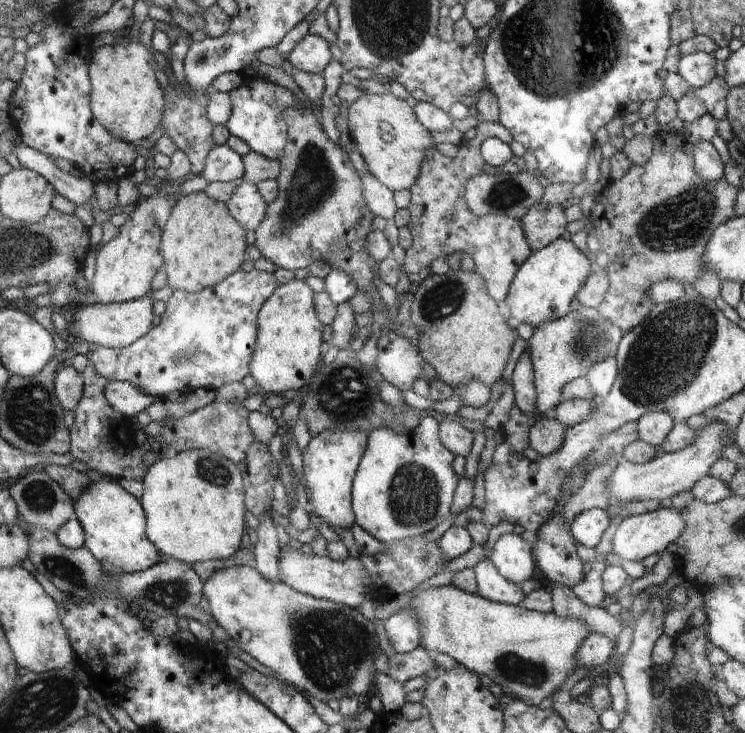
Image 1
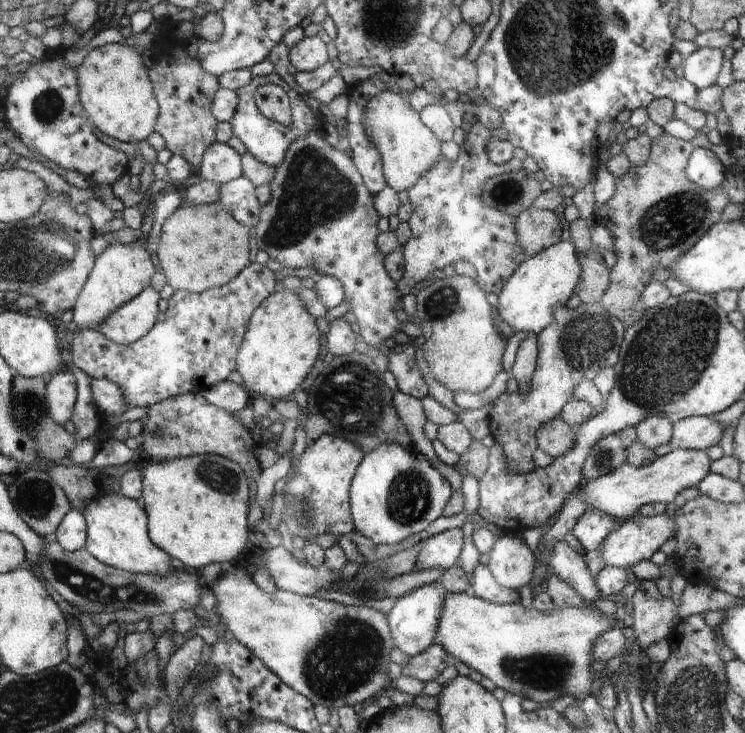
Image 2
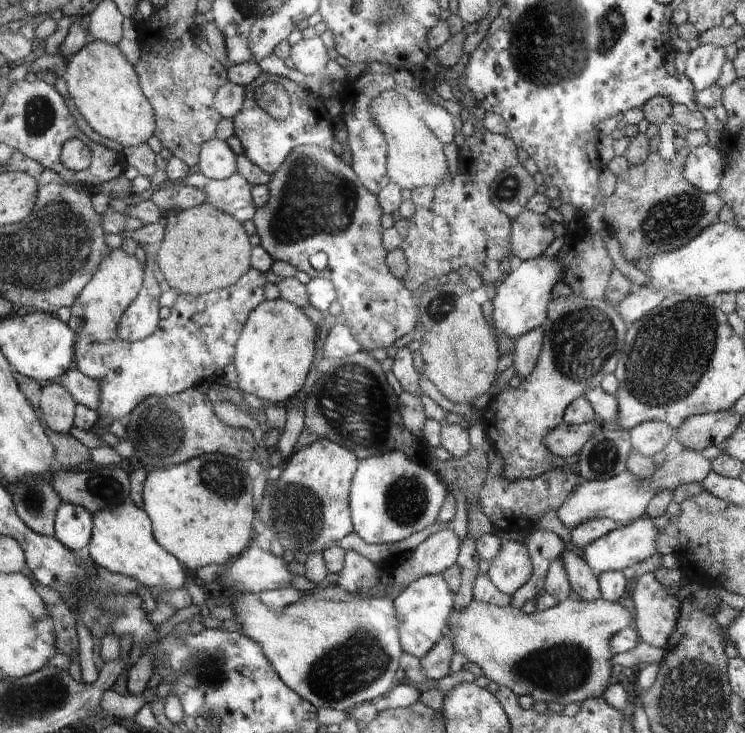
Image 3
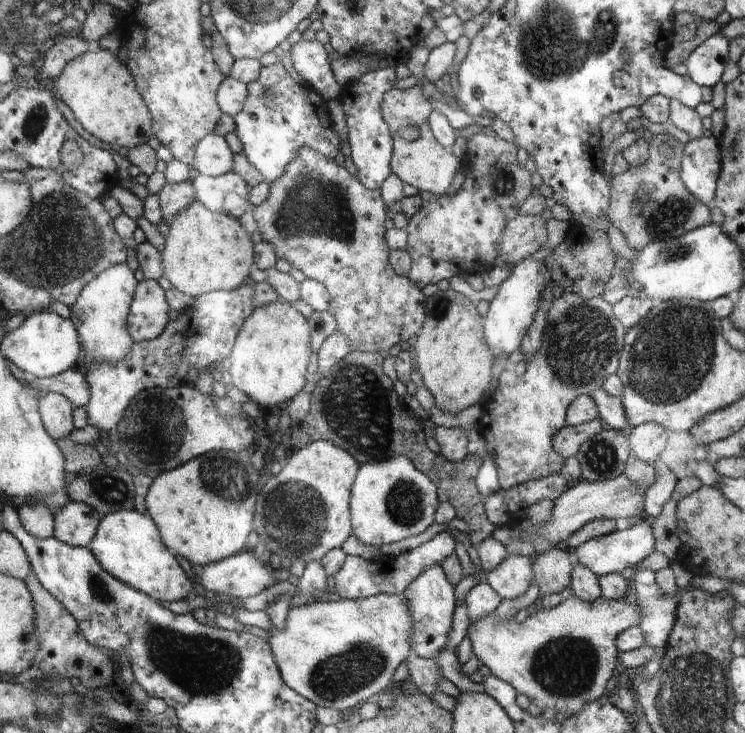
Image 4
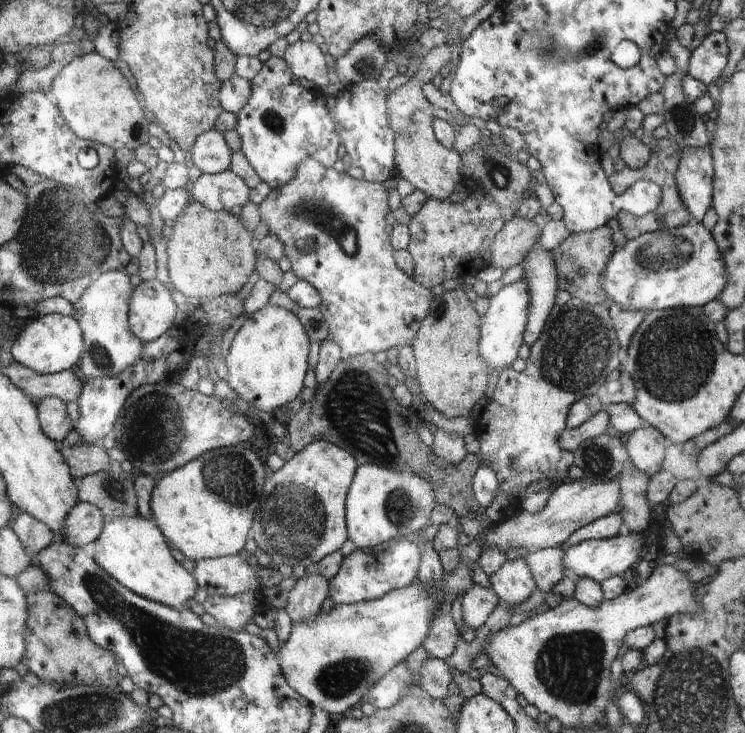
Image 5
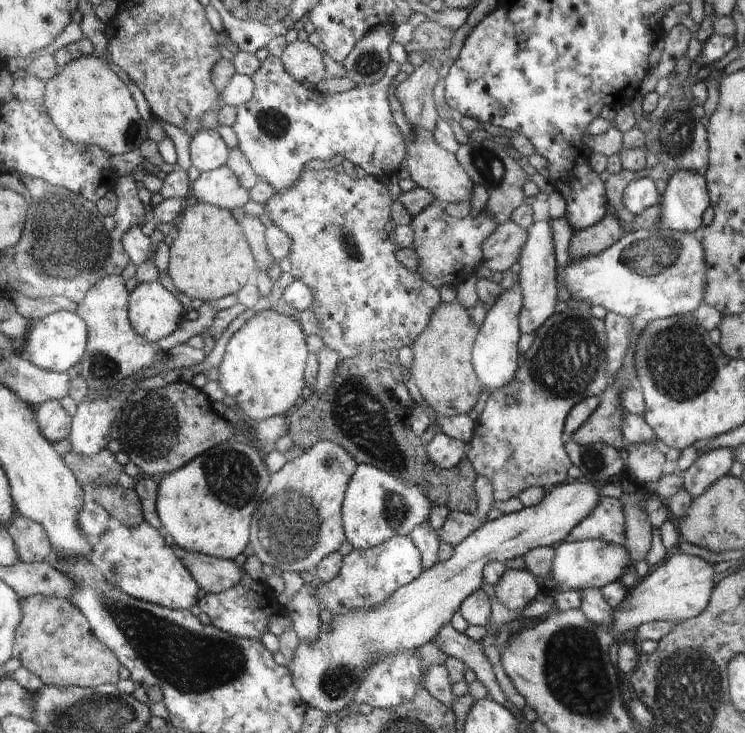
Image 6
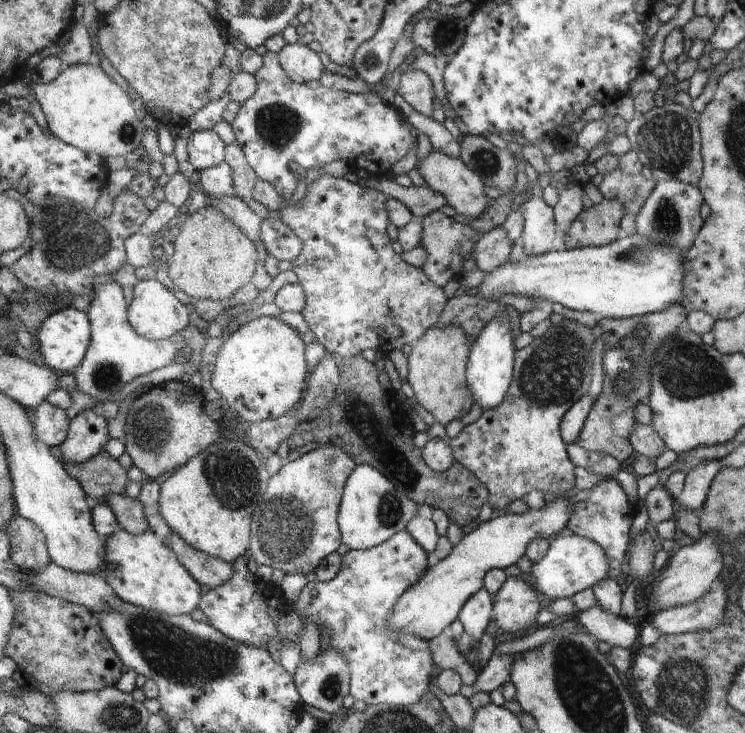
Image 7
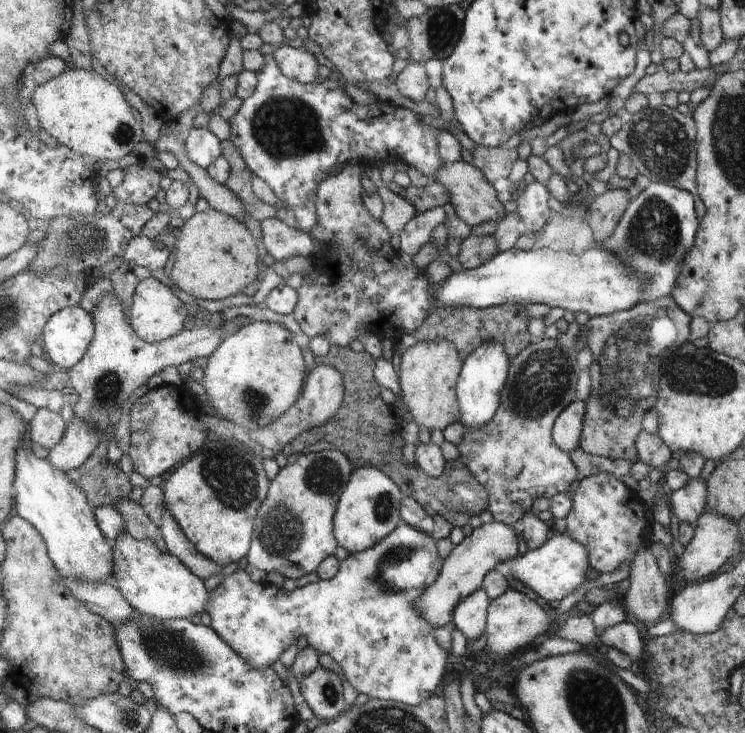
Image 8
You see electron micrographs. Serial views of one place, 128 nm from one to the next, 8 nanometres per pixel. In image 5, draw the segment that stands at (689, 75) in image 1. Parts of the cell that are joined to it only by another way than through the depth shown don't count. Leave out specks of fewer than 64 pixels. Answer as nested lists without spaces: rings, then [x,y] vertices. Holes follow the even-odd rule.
[[[710,32],[702,44],[691,52],[688,74],[708,86],[721,77],[728,60],[726,36],[716,36]]]

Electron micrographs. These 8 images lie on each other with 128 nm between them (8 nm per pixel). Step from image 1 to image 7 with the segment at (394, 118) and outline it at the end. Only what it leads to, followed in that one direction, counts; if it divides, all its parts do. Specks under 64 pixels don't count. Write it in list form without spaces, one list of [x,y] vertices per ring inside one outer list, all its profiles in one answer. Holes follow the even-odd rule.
[[[407,70],[400,78],[397,93],[408,103],[418,114],[426,118],[432,118],[434,107],[432,106],[432,84],[430,76],[424,71]],[[431,150],[429,154],[423,159],[416,162],[415,168],[420,172],[426,185],[428,185],[434,192],[442,194],[444,200],[458,214],[462,216],[470,216],[470,218],[478,218],[490,204],[486,192],[484,192],[484,184],[480,180],[480,176],[476,172],[472,172],[460,158],[454,158],[438,152],[438,150]]]

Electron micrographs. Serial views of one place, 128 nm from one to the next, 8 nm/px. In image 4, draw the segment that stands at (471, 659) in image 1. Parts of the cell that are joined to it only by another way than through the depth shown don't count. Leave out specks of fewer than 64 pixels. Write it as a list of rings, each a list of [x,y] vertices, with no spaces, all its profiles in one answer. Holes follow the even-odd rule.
[[[572,594],[558,606],[529,615],[523,622],[517,622],[515,616],[500,620],[495,613],[488,614],[474,624],[470,622],[467,636],[472,642],[473,656],[488,666],[492,675],[515,687],[517,692],[528,696],[540,708],[556,708],[566,714],[577,715],[604,694],[606,682],[618,664],[616,638],[624,630],[640,625],[640,620],[640,606],[636,602],[627,602],[626,598],[608,600],[600,596],[596,601],[588,603]]]

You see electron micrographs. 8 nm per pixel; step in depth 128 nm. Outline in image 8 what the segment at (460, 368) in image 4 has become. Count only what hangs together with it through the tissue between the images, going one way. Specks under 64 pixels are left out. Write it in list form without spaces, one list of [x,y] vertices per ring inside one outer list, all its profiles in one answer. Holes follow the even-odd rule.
[[[450,340],[417,342],[401,352],[399,384],[402,400],[418,426],[443,431],[446,426],[460,420],[460,404],[456,398],[456,385],[460,374],[459,351]]]

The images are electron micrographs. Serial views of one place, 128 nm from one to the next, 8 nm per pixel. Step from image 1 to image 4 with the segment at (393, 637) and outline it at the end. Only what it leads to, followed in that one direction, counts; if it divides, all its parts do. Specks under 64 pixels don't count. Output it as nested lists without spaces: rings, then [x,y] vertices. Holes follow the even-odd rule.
[[[432,566],[415,578],[404,593],[404,598],[406,598],[410,616],[414,622],[411,650],[420,658],[434,660],[439,651],[446,646],[448,634],[452,630],[453,614],[457,604],[457,600],[454,598],[454,587],[448,582],[441,566]]]

